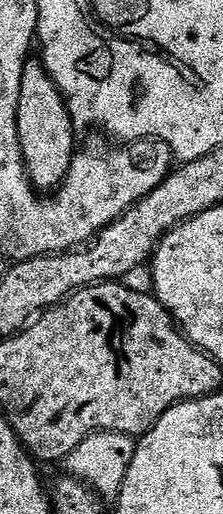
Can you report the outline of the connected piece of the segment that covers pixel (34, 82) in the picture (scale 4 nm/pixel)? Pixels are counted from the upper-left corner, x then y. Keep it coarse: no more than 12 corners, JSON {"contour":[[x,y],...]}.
{"contour":[[40,60],[22,69],[26,175],[57,190],[76,153],[62,93]]}

